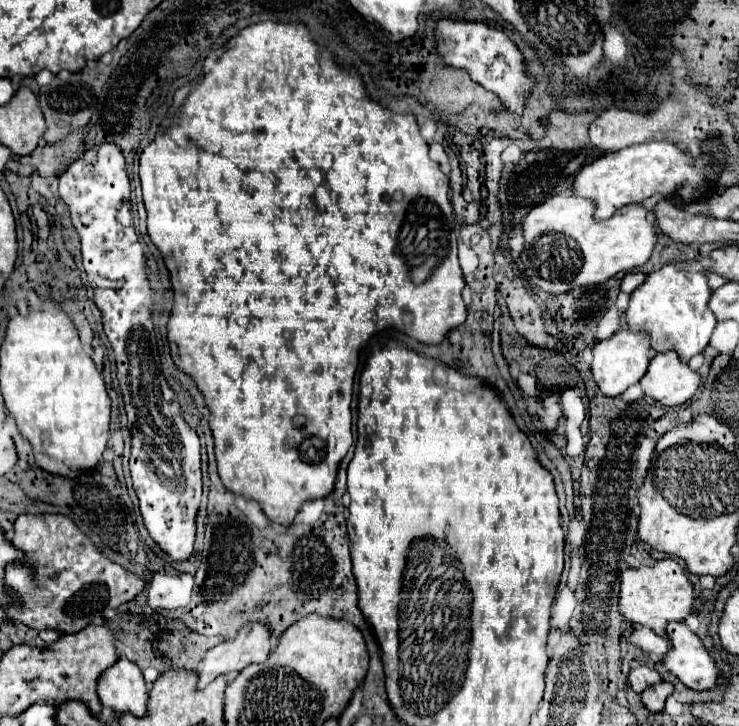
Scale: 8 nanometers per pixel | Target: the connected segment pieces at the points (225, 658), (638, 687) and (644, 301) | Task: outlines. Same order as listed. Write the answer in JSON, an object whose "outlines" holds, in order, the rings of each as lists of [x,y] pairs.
{"outlines":[[[[247,623],[239,629],[237,637],[231,643],[219,643],[199,663],[199,685],[209,685],[219,675],[229,675],[245,669],[251,663],[265,661],[271,651],[271,627],[263,623]]],[[[647,665],[631,669],[631,673],[629,673],[629,685],[637,693],[643,693],[649,685],[655,685],[655,683],[661,683],[661,681],[663,679],[661,679],[659,671],[655,671],[653,667],[647,667]]],[[[667,263],[659,271],[649,273],[645,283],[631,293],[631,303],[625,311],[627,325],[631,331],[649,333],[651,347],[655,351],[673,349],[681,355],[681,359],[689,361],[709,345],[711,333],[717,325],[717,319],[707,305],[711,293],[713,291],[707,285],[707,273],[691,273]]]]}

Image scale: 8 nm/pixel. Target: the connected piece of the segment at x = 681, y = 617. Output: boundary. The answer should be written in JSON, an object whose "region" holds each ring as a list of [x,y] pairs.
{"region":[[[661,559],[651,567],[641,565],[639,569],[625,569],[621,575],[621,595],[619,611],[631,623],[645,625],[657,635],[667,637],[667,623],[685,621],[695,607],[695,589],[687,579],[685,569],[675,559]]]}

